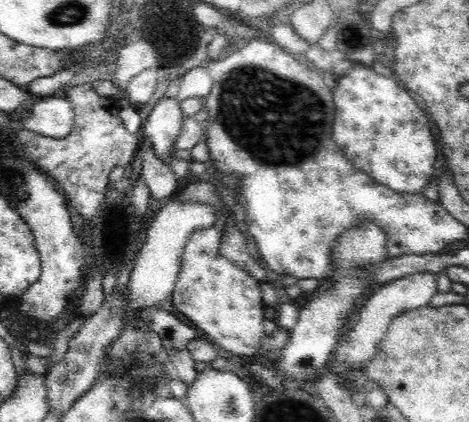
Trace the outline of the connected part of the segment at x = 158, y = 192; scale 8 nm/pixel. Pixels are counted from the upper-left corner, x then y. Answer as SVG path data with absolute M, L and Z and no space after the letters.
M152 145L139 151L143 165L142 177L149 187L149 193L155 199L162 199L173 195L179 179L171 170L167 162L157 159Z

